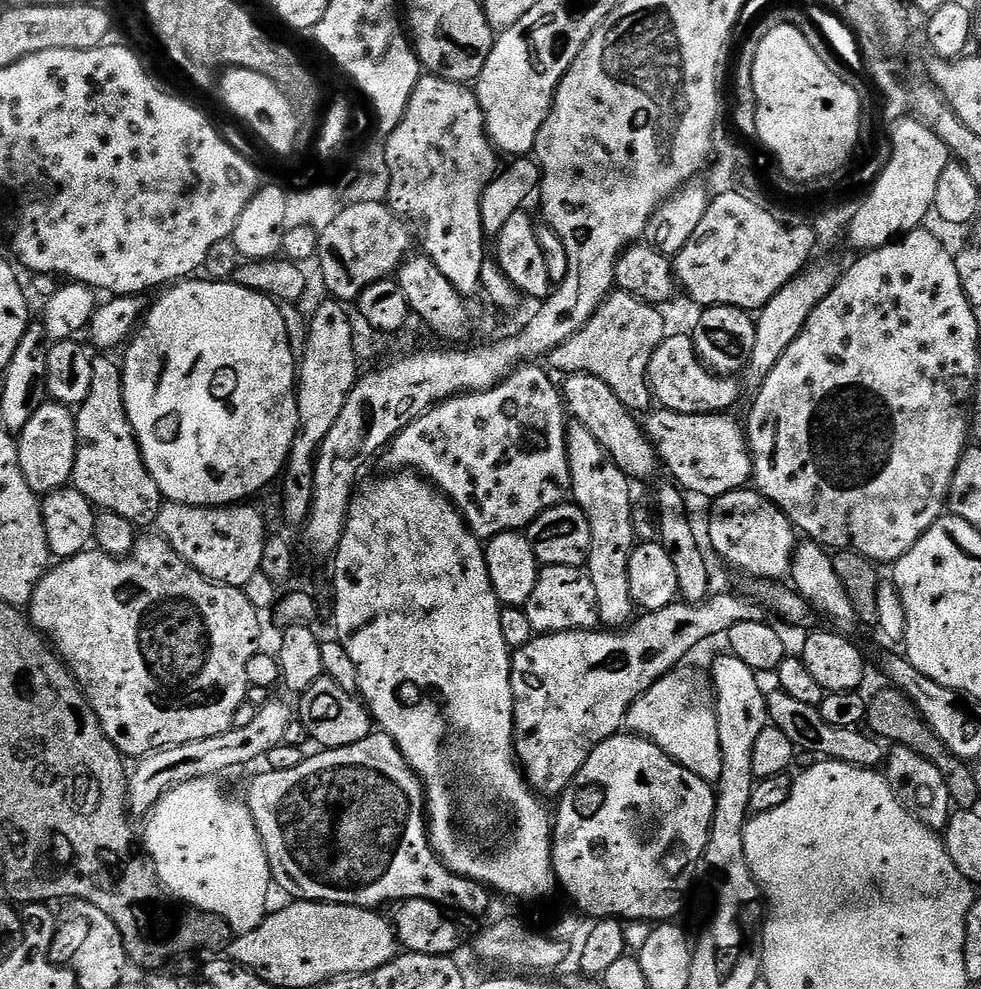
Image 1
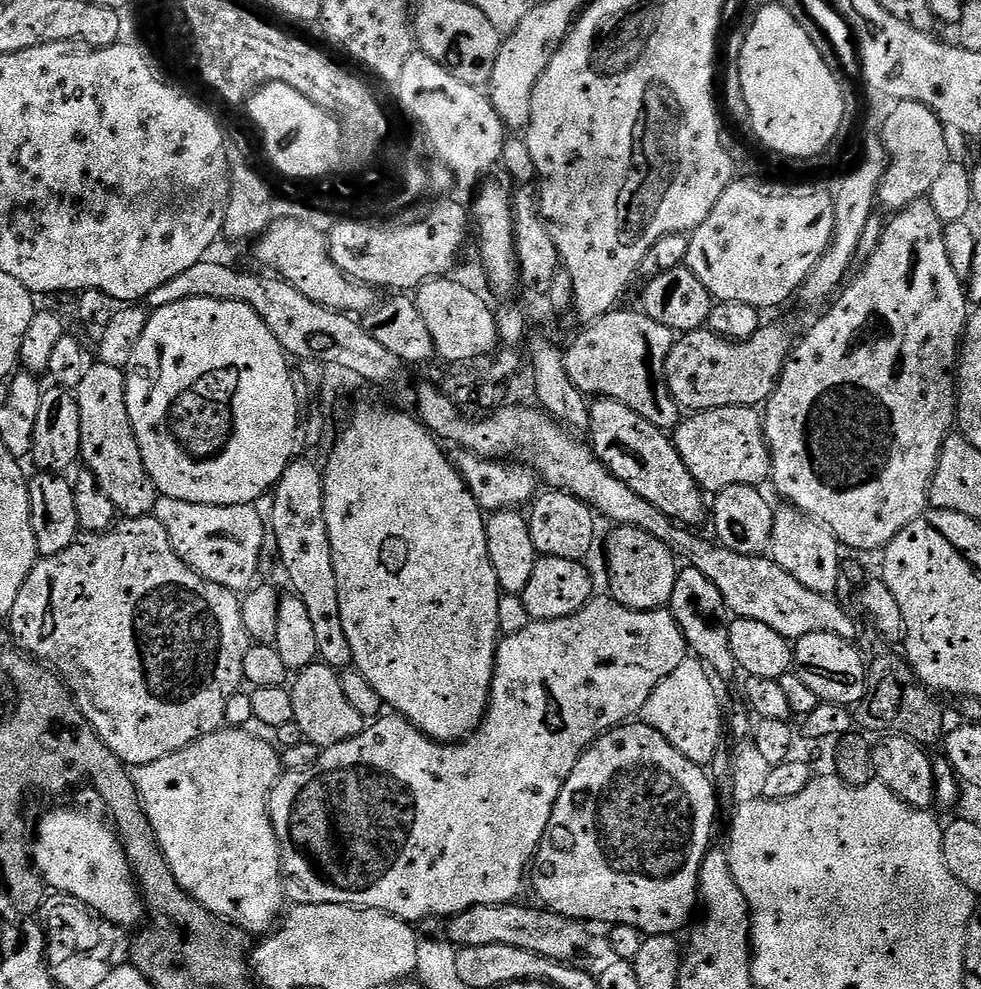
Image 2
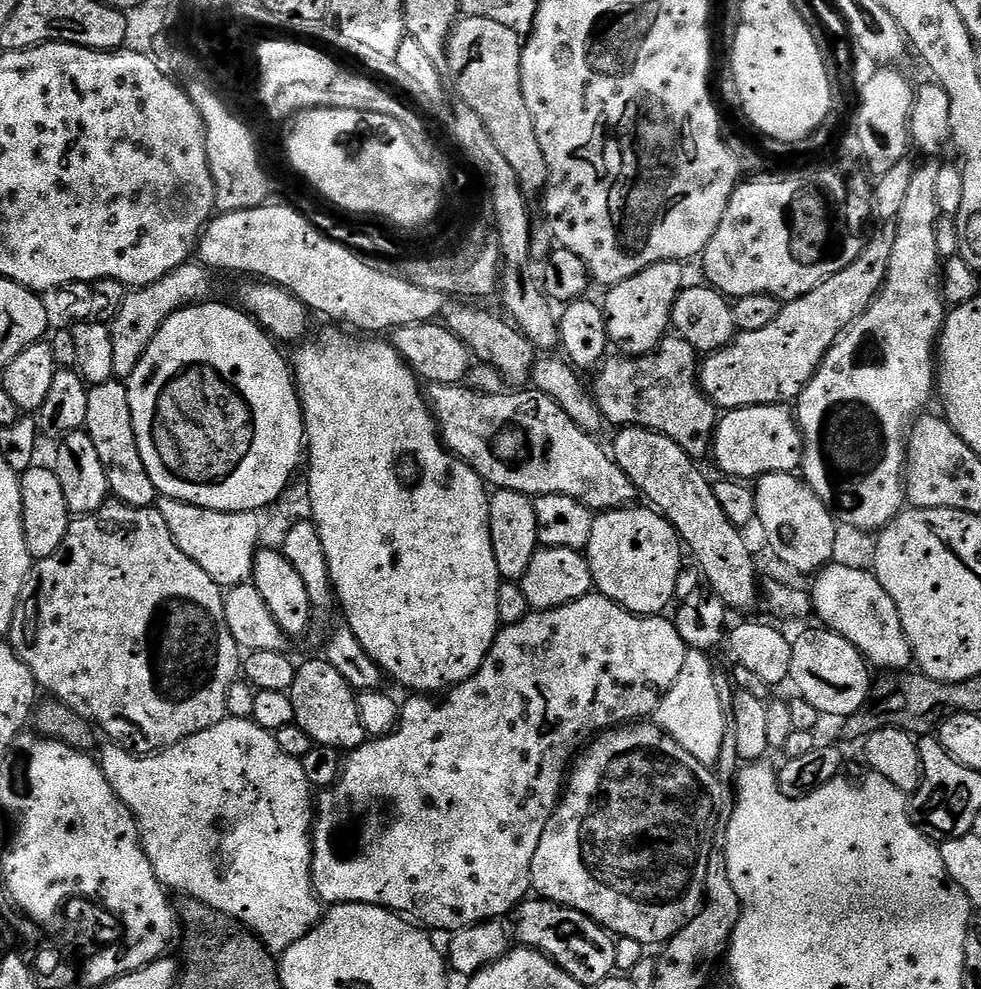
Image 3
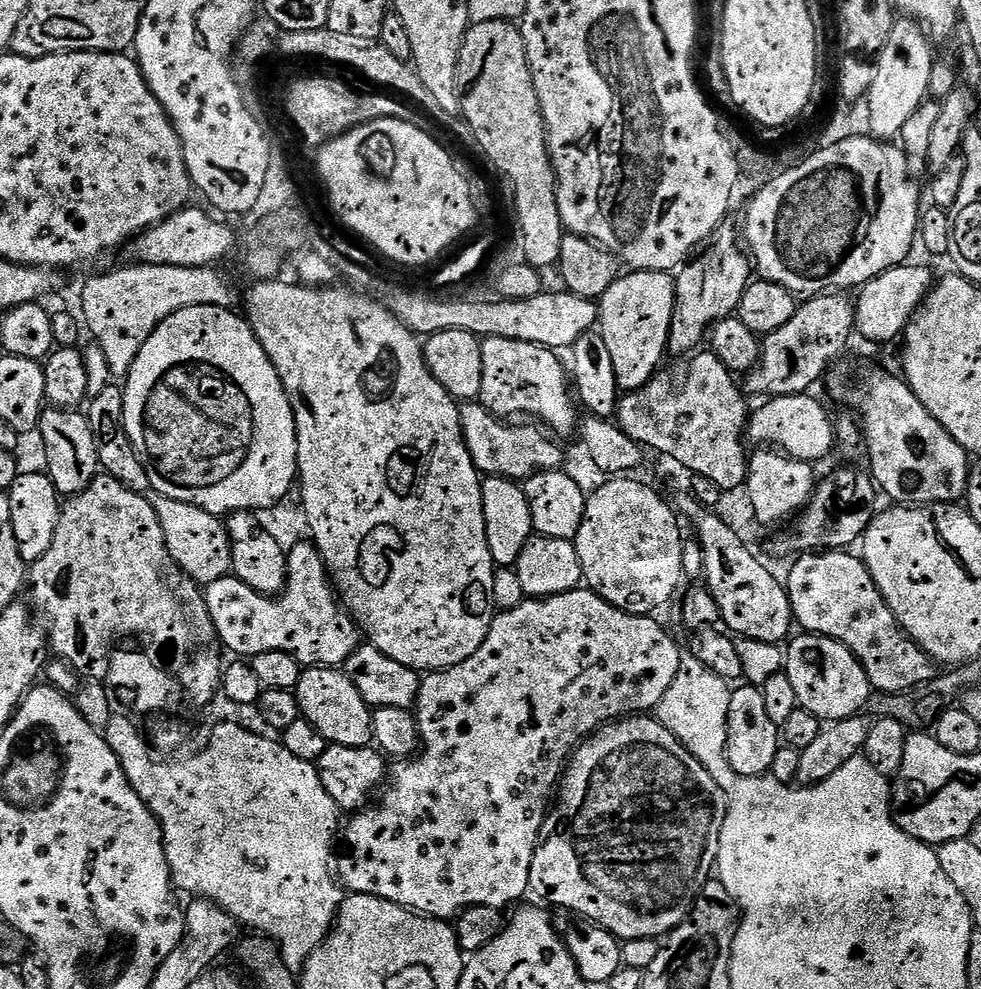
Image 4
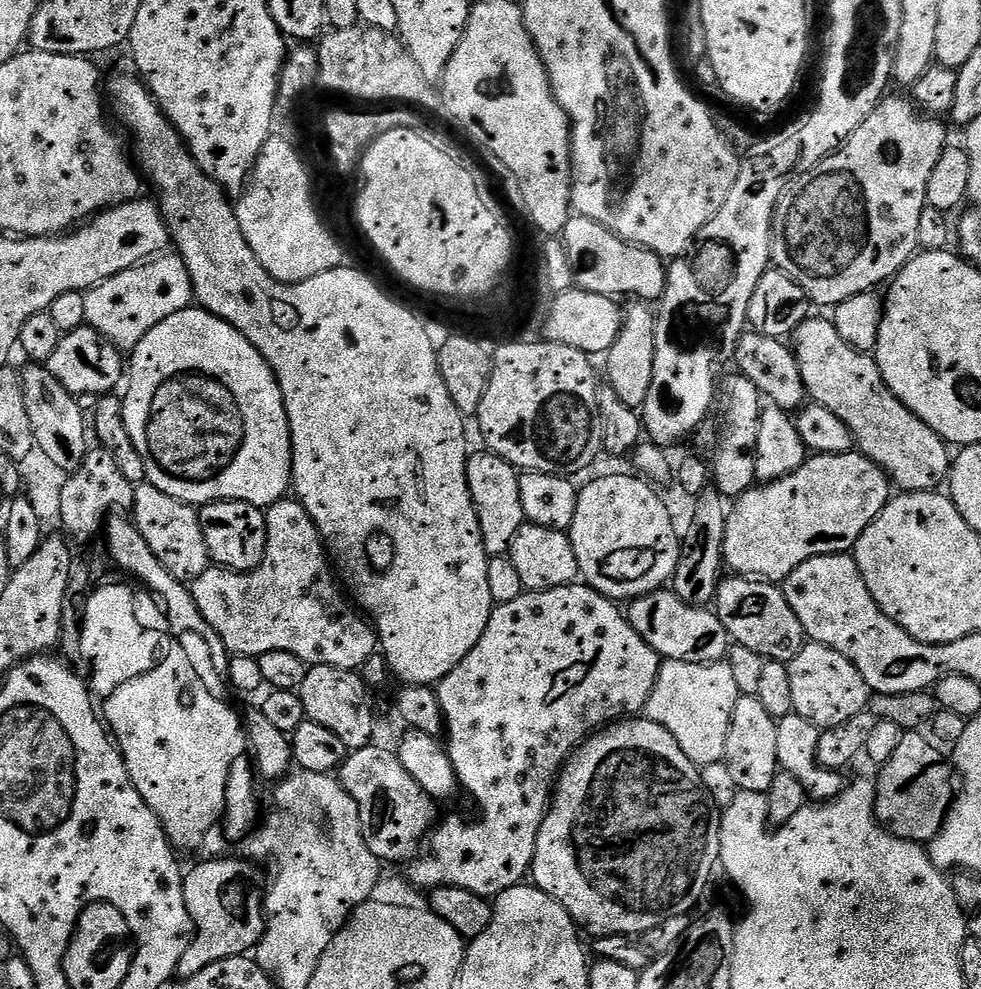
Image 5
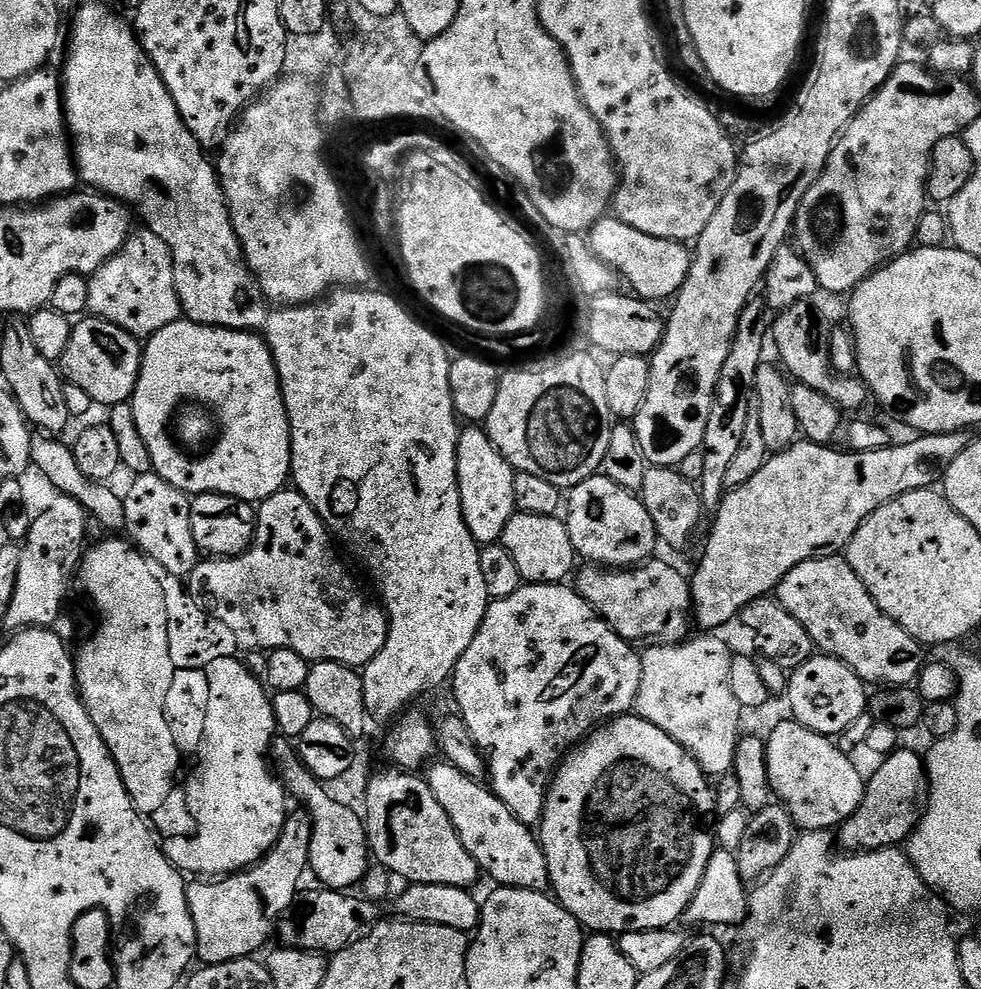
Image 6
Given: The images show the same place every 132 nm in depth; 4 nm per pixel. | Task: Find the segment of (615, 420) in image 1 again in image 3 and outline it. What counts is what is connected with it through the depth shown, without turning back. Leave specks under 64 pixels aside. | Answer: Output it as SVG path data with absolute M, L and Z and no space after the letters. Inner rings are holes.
M620 428L617 431L616 441L610 444L610 455L624 473L626 478L635 486L641 497L645 496L647 503L655 508L661 516L665 516L672 527L676 529L676 535L692 551L691 558L698 565L703 579L709 584L711 591L729 609L752 608L762 596L761 581L756 581L756 560L744 541L745 533L734 527L730 518L726 518L726 510L718 506L718 498L714 498L712 489L713 481L707 480L702 473L696 469L697 461L687 456L670 438L662 434L650 431L649 428Z

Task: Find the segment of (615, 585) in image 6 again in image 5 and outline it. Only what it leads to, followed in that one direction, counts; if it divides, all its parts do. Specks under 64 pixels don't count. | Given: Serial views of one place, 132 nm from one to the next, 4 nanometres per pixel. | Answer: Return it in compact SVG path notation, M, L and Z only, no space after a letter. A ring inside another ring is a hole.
M671 590L651 592L627 605L628 621L638 634L664 660L694 662L695 664L719 664L730 651L730 637L726 626L708 608L695 608Z

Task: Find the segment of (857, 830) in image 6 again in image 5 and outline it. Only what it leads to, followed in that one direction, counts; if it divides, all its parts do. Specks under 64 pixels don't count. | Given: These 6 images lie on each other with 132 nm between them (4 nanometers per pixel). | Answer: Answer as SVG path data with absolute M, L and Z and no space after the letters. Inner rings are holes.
M905 731L894 758L885 762L874 780L876 819L891 836L927 845L940 833L952 809L958 792L957 785L952 785L952 776L954 780L953 765L930 746L923 731Z

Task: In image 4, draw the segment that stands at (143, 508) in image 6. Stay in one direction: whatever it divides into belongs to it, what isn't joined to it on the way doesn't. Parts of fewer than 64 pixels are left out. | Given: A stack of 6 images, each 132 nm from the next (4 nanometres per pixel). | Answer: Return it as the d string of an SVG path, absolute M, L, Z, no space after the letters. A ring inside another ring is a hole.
M149 491L147 498L150 506L154 506L154 514L158 514L158 522L162 522L166 550L183 575L195 584L206 586L231 573L232 543L228 537L228 525L221 517L210 514L190 502L166 498L166 494L161 492Z

